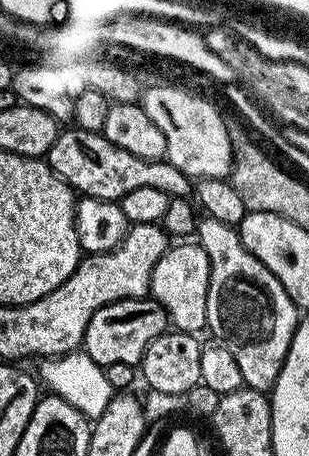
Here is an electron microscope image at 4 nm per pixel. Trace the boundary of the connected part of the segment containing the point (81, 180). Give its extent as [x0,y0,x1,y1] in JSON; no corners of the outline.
[47,127,195,203]

